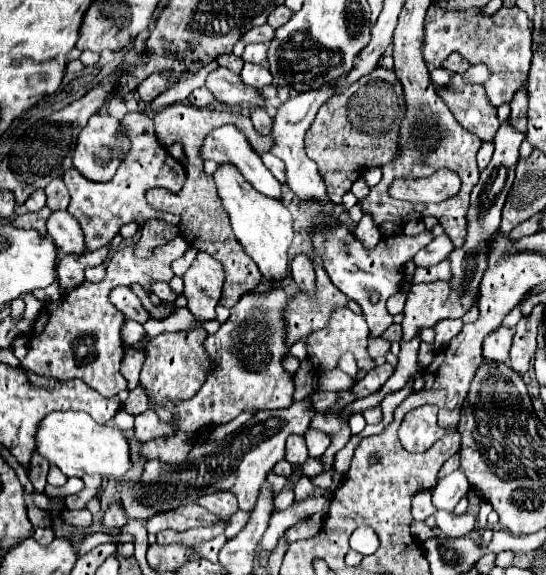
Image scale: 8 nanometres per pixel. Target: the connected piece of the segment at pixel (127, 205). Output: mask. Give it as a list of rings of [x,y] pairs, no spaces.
[[[128,112],[124,116],[124,136],[130,138],[130,152],[122,160],[116,176],[106,182],[106,184],[90,184],[90,180],[78,176],[78,172],[66,170],[66,176],[62,176],[64,184],[68,186],[68,192],[72,196],[72,202],[68,206],[68,212],[80,222],[84,236],[86,236],[86,246],[88,252],[112,242],[112,238],[118,234],[118,230],[128,224],[128,222],[138,222],[144,224],[148,218],[162,218],[170,224],[178,224],[180,216],[176,214],[166,214],[152,210],[152,206],[146,202],[146,192],[150,188],[168,188],[170,192],[180,192],[186,172],[184,166],[174,160],[166,148],[162,148],[156,142],[154,136],[154,124],[144,112]]]

